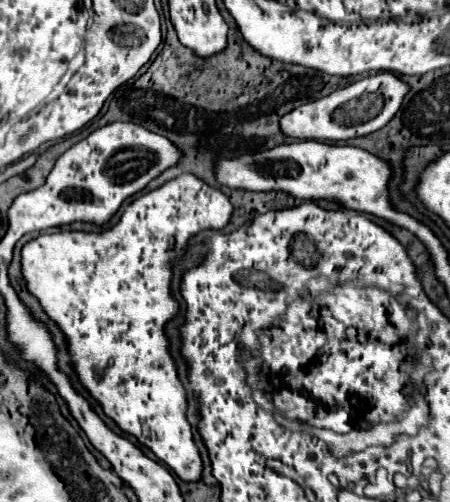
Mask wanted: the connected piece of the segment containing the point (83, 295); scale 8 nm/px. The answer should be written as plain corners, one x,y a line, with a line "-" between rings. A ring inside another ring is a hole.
184,173
168,183
164,183
162,187
154,189
154,191
148,191
144,195
140,195
138,199
134,199
122,213
120,221
104,231
60,231
60,233
44,233
44,235
38,235
36,239
30,239
24,247
22,247
22,277
24,277
24,283
26,283
26,289
30,295
34,295
38,299
38,303
42,305
44,313
48,315
50,321
54,321
60,331
64,333
66,337
66,343
68,343
68,349
70,349
70,365
74,369
74,373
78,375
78,381
82,383
82,387
100,403
102,411
106,417
110,417
112,421
116,421
116,425
126,431
128,435
134,435
144,447
148,447
162,463
166,463
166,467
176,475
180,477
182,481
186,483
198,483
202,479
202,457
200,457
200,451
194,443
194,435
192,435
192,425
188,423
188,393
186,389
182,387
180,379
178,379
178,371
176,371
176,363
170,355
170,341
168,341
168,335
164,331
166,323
170,319
176,317
178,309
180,309
180,303
172,297
170,293
170,281
172,281
172,267
174,267
174,261
178,257
184,257
186,251
188,251
188,241
190,237
198,235
200,231
204,229
224,229
228,223
230,223
230,217
232,217
232,203
228,201
228,197
220,191
220,189
214,189
214,187
208,187
204,181
200,181
196,175
190,175
190,173

